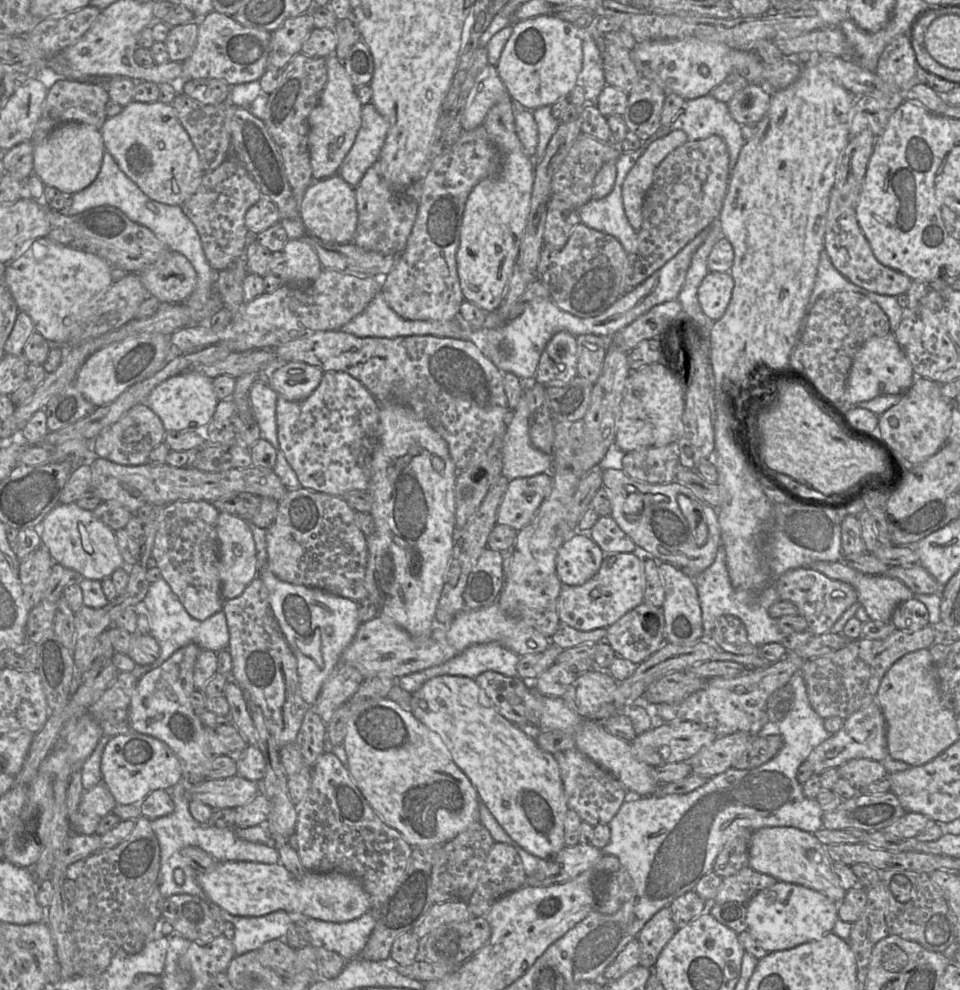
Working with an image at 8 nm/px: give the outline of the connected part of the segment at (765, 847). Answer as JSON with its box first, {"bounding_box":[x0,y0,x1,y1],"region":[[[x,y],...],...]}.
{"bounding_box":[749,827,846,904],"region":[[[764,827],[753,832],[749,844],[749,866],[777,881],[799,884],[818,891],[839,904],[846,891],[833,870],[826,846],[814,834],[795,827]]]}

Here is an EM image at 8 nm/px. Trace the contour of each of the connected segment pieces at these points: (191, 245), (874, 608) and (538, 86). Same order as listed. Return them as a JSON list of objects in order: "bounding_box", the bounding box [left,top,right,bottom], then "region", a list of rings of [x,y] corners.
[{"bounding_box":[61,150,217,310],"region":[[[105,150],[101,169],[96,179],[83,190],[72,195],[72,204],[63,208],[61,213],[76,215],[98,206],[114,206],[121,210],[130,220],[150,229],[155,236],[165,243],[170,250],[184,255],[194,267],[197,274],[195,290],[183,302],[193,310],[202,310],[210,294],[215,291],[217,272],[213,269],[203,250],[200,235],[193,222],[184,214],[179,205],[167,205],[156,202],[145,195],[119,168],[112,155]]]},{"bounding_box":[808,561,915,622],"region":[[[818,561],[808,567],[833,580],[852,585],[857,592],[858,602],[873,621],[890,622],[895,608],[915,595],[898,579],[886,575],[865,574],[843,562]]]},{"bounding_box":[496,14,582,111],"region":[[[555,14],[515,21],[496,67],[513,102],[534,111],[567,97],[582,69],[582,32]]]}]

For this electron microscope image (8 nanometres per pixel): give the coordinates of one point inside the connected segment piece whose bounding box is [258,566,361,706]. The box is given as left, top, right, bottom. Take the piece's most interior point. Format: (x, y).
(318, 626)

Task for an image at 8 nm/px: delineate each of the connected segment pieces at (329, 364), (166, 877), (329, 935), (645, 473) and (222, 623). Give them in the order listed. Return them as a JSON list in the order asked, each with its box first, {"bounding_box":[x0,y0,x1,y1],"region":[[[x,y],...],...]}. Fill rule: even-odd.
[{"bounding_box":[274,330,510,472],"region":[[[339,330],[317,331],[274,348],[279,363],[304,362],[325,372],[345,372],[357,379],[379,403],[395,402],[424,420],[448,444],[457,472],[463,471],[486,453],[496,437],[504,435],[510,409],[503,385],[503,372],[468,339],[432,335],[396,338],[360,338]]]},{"bounding_box":[151,781,280,900],"region":[[[180,781],[174,787],[172,787],[169,792],[174,802],[174,811],[169,815],[151,820],[151,827],[158,839],[160,846],[160,871],[157,878],[157,885],[163,899],[169,898],[173,895],[189,894],[204,900],[208,900],[204,891],[197,883],[197,874],[199,872],[188,865],[181,855],[181,850],[187,846],[196,846],[201,848],[217,862],[249,861],[264,864],[275,864],[280,862],[279,853],[271,842],[270,835],[265,826],[257,825],[247,828],[218,828],[208,823],[200,823],[196,821],[189,811],[190,800],[187,795],[187,787],[189,784],[192,783],[187,783],[187,781]],[[176,869],[182,869],[185,874],[185,880],[182,885],[177,884],[174,880],[174,871]]]},{"bounding_box":[305,911,375,962],"region":[[[375,911],[341,923],[305,919],[306,929],[315,947],[323,947],[342,956],[347,962],[358,957],[375,927]]]},{"bounding_box":[622,443,678,484],"region":[[[676,443],[626,452],[622,458],[622,470],[628,476],[650,484],[674,481],[678,464]]]},{"bounding_box":[131,578,230,678],"region":[[[161,578],[149,585],[147,594],[143,600],[143,606],[147,610],[150,625],[150,635],[158,642],[160,654],[151,665],[136,666],[131,673],[141,678],[151,669],[162,665],[176,651],[190,643],[194,643],[201,649],[218,652],[228,648],[230,634],[225,613],[223,610],[215,613],[206,620],[199,621],[191,617],[179,601],[178,597],[170,588],[169,584]]]}]

